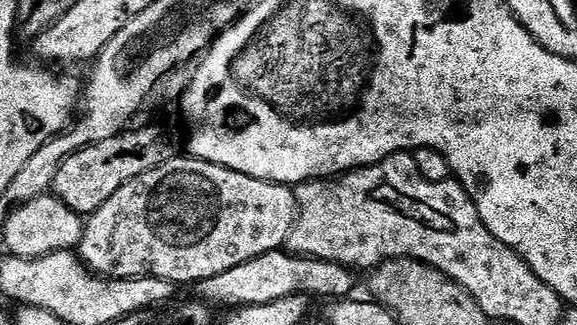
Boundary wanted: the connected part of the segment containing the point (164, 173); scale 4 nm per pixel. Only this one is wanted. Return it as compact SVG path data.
M175 155L160 167L136 175L132 183L124 183L104 207L89 214L76 252L89 269L103 277L159 277L178 287L193 286L204 279L212 279L212 275L224 275L224 271L232 271L232 267L240 267L240 263L282 249L290 238L296 218L298 194L291 186L256 179L189 155Z

